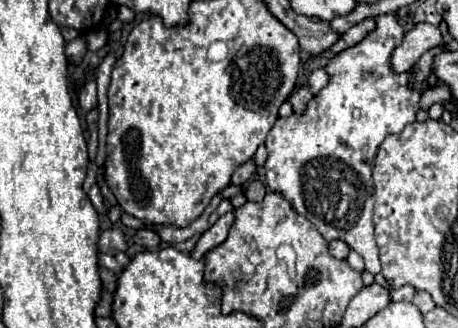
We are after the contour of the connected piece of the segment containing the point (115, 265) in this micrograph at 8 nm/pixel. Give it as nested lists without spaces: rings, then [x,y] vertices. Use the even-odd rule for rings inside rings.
[[[104,253],[99,255],[99,266],[105,267],[107,269],[112,270],[115,274],[119,274],[123,270],[123,266],[121,266],[114,256]]]

